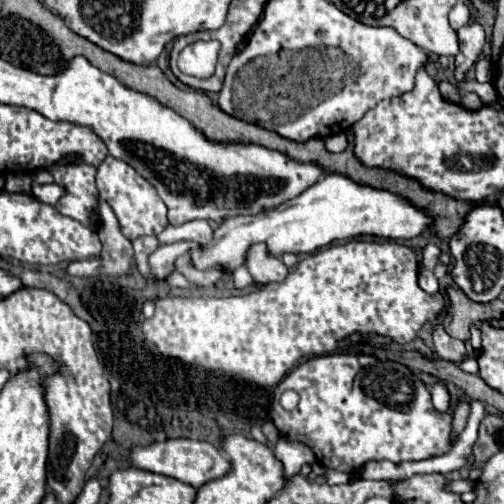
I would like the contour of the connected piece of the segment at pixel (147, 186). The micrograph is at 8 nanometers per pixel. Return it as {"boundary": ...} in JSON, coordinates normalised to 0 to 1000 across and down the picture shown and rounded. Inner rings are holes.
{"boundary":[[[214,310],[198,329],[194,329],[194,345],[190,345],[190,369],[194,369],[194,385],[198,393],[206,393],[218,413],[226,417],[234,440],[238,440],[238,452],[242,452],[242,464],[254,472],[254,476],[270,476],[274,468],[286,468],[286,464],[317,464],[329,448],[333,448],[333,433],[329,433],[329,405],[321,401],[321,393],[313,389],[310,373],[290,357],[282,353],[258,325],[250,325],[246,317],[234,317],[234,313],[222,313]]]}

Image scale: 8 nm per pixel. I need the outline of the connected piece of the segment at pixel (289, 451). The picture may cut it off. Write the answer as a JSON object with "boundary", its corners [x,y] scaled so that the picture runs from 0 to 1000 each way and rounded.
{"boundary":[[[556,869],[548,877],[544,905],[560,917],[563,944],[567,946],[593,940],[603,921],[617,923],[627,917],[627,907],[615,889],[599,879],[571,873],[571,869]]]}

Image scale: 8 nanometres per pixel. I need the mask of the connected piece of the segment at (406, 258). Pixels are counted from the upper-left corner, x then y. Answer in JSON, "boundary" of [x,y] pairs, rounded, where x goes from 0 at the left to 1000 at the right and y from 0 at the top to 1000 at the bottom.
{"boundary":[[[694,476],[643,492],[603,512],[560,563],[532,563],[488,587],[365,587],[317,591],[306,599],[306,631],[286,635],[286,667],[310,683],[321,706],[393,722],[413,734],[440,734],[512,766],[548,766],[563,742],[603,706],[639,706],[667,690],[667,679],[698,659],[746,659],[790,683],[817,679],[845,639],[861,639],[881,607],[877,583],[849,587],[829,567],[829,516],[817,492],[766,476]]]}

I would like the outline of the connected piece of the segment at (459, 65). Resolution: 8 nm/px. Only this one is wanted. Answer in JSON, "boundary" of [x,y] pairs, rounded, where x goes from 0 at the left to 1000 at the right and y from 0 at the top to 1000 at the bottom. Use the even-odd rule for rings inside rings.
{"boundary":[[[933,48],[933,52],[917,52],[909,60],[909,79],[913,79],[913,103],[905,107],[905,119],[901,119],[901,147],[909,155],[909,163],[921,159],[921,147],[929,139],[937,139],[937,131],[944,127],[956,95],[960,95],[960,83],[964,83],[964,71],[960,71],[960,60],[952,48]]]}

